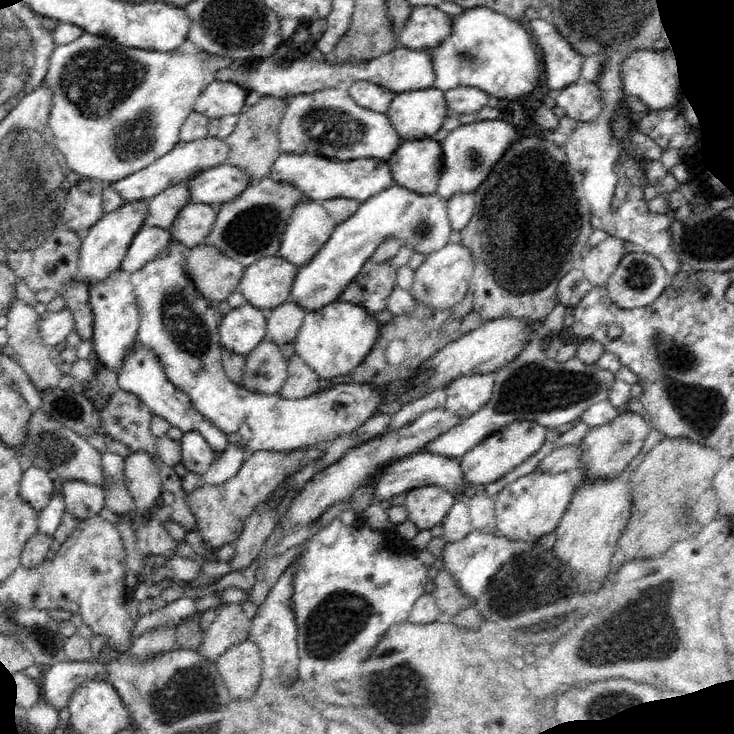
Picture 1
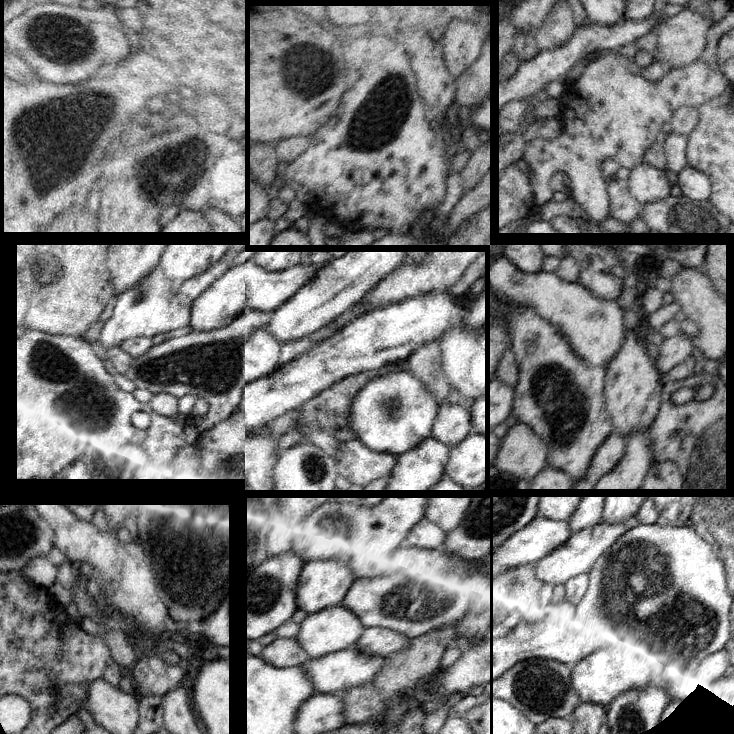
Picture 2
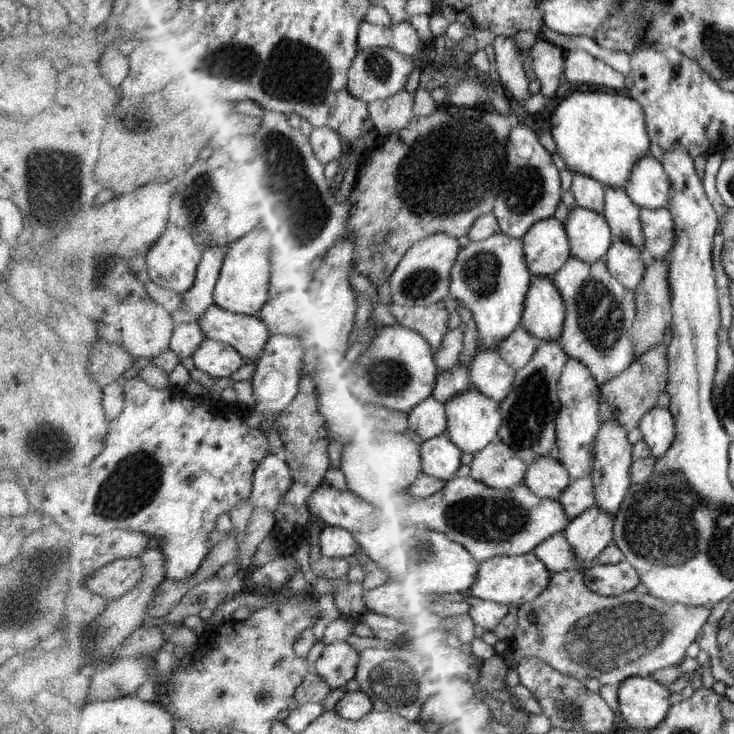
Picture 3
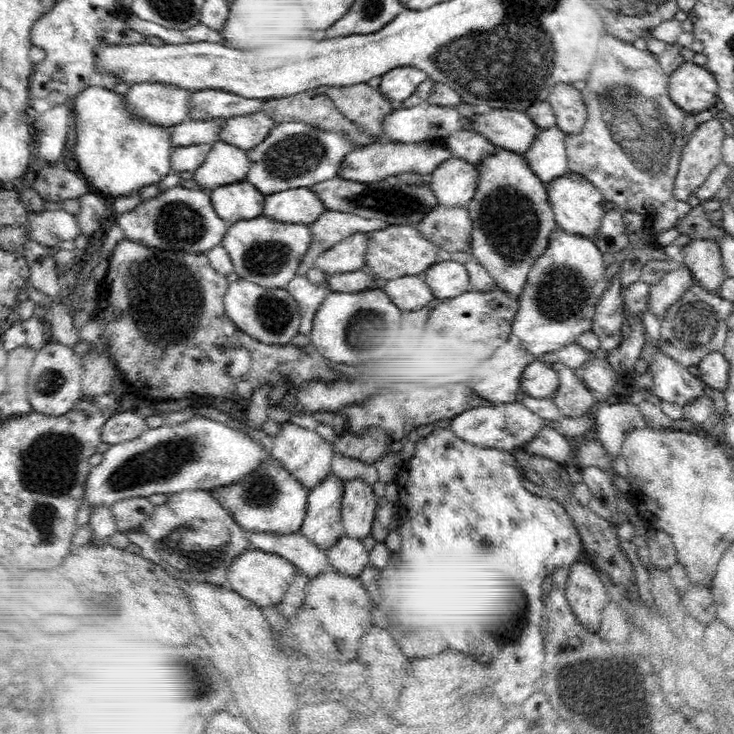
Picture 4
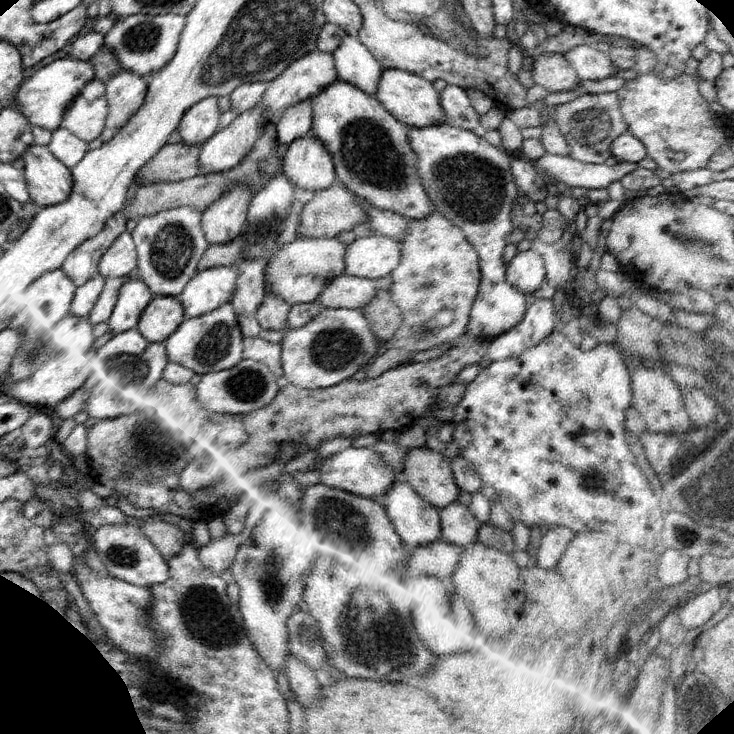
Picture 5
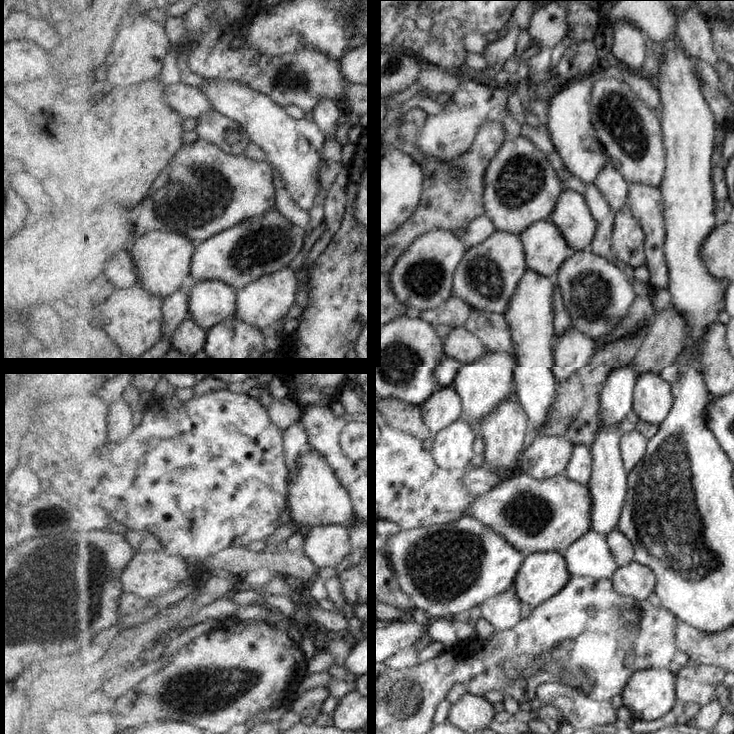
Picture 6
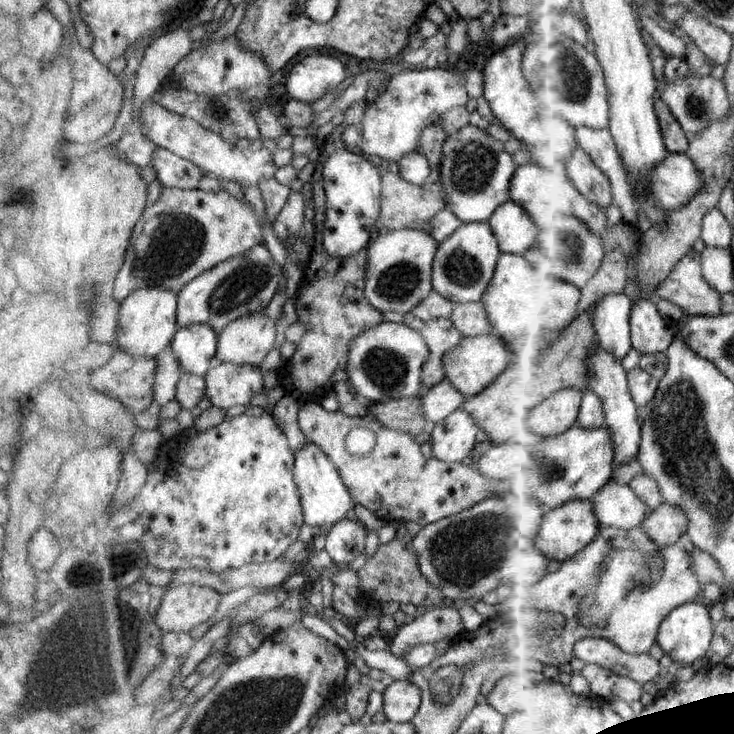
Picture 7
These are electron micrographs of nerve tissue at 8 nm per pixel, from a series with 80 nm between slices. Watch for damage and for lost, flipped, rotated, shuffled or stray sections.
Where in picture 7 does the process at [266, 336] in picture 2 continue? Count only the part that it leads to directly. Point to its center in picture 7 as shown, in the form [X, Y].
[249, 341]

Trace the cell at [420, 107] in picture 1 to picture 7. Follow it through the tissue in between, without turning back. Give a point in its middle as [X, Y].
[533, 187]

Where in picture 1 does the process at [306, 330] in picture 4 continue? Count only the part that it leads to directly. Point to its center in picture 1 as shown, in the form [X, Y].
[371, 287]

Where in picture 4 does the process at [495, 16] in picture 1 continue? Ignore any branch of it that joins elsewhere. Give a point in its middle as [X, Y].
[118, 150]

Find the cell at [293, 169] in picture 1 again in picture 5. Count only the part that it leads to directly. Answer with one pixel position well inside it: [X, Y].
[206, 289]

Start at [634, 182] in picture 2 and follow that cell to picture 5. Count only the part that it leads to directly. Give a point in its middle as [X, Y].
[563, 168]

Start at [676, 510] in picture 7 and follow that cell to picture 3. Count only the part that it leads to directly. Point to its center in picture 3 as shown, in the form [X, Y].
[609, 580]

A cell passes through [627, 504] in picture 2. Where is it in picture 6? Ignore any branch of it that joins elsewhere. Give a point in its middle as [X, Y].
[610, 483]

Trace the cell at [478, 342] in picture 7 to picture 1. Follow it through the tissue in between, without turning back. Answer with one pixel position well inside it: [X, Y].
[265, 282]

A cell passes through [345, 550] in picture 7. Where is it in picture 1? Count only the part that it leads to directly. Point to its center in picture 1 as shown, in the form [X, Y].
[196, 456]

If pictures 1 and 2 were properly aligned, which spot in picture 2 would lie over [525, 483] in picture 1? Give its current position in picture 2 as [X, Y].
[204, 276]

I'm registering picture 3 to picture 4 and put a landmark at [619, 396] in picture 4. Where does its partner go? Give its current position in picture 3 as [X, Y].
[326, 610]

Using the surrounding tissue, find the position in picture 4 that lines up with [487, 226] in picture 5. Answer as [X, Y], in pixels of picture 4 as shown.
[540, 324]

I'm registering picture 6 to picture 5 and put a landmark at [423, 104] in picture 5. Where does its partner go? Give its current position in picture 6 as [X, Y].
[521, 590]

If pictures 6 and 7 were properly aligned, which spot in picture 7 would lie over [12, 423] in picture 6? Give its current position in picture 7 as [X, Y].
[23, 488]

